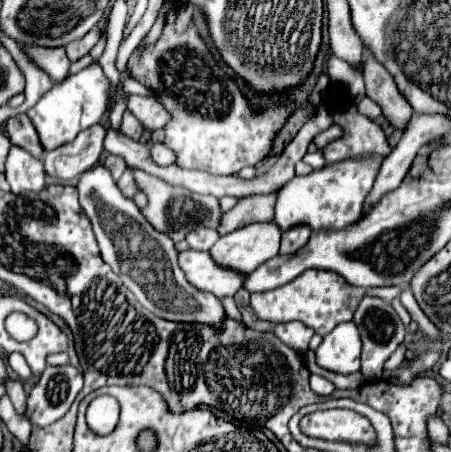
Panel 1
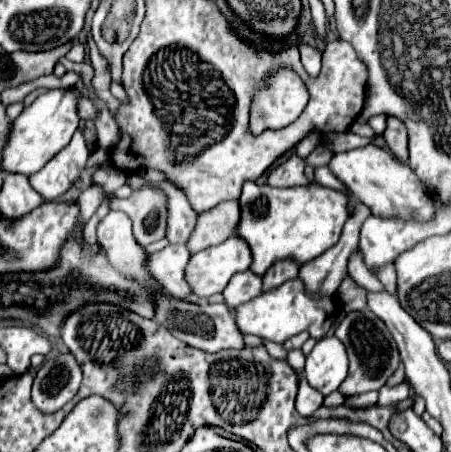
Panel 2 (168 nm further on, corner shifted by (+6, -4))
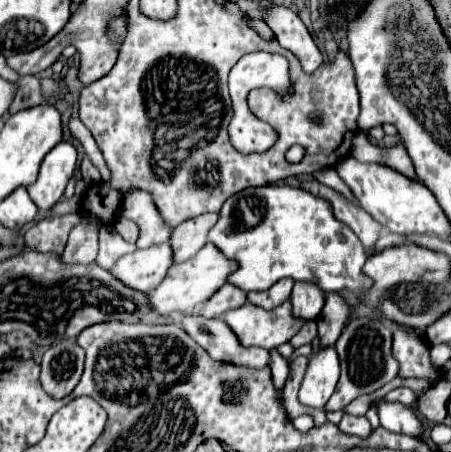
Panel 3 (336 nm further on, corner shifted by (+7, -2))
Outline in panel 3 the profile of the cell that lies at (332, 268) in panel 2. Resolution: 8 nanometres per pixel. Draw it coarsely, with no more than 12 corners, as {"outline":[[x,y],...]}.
{"outline":[[295,282],[293,314],[315,320],[323,310],[325,292],[313,282]]}

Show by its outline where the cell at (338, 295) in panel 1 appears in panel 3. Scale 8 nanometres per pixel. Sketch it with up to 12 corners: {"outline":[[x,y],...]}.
{"outline":[[289,300],[277,310],[245,304],[223,320],[243,346],[277,348],[305,320]]}

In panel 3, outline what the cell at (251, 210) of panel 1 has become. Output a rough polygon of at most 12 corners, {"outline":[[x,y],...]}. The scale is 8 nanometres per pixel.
{"outline":[[217,212],[175,226],[173,262],[185,262],[207,244]]}

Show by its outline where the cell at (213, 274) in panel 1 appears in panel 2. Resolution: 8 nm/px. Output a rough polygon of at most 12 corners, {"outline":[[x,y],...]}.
{"outline":[[168,244],[146,256],[146,272],[174,296],[192,294],[182,270],[190,254]]}

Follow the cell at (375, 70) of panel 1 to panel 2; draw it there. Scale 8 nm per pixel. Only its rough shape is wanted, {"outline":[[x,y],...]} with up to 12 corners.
{"outline":[[388,118],[384,132],[390,152],[408,160],[408,134],[400,120]]}

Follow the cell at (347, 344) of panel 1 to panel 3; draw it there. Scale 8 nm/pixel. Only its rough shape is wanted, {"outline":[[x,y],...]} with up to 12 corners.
{"outline":[[333,346],[319,348],[299,390],[299,402],[323,408],[339,380]]}

